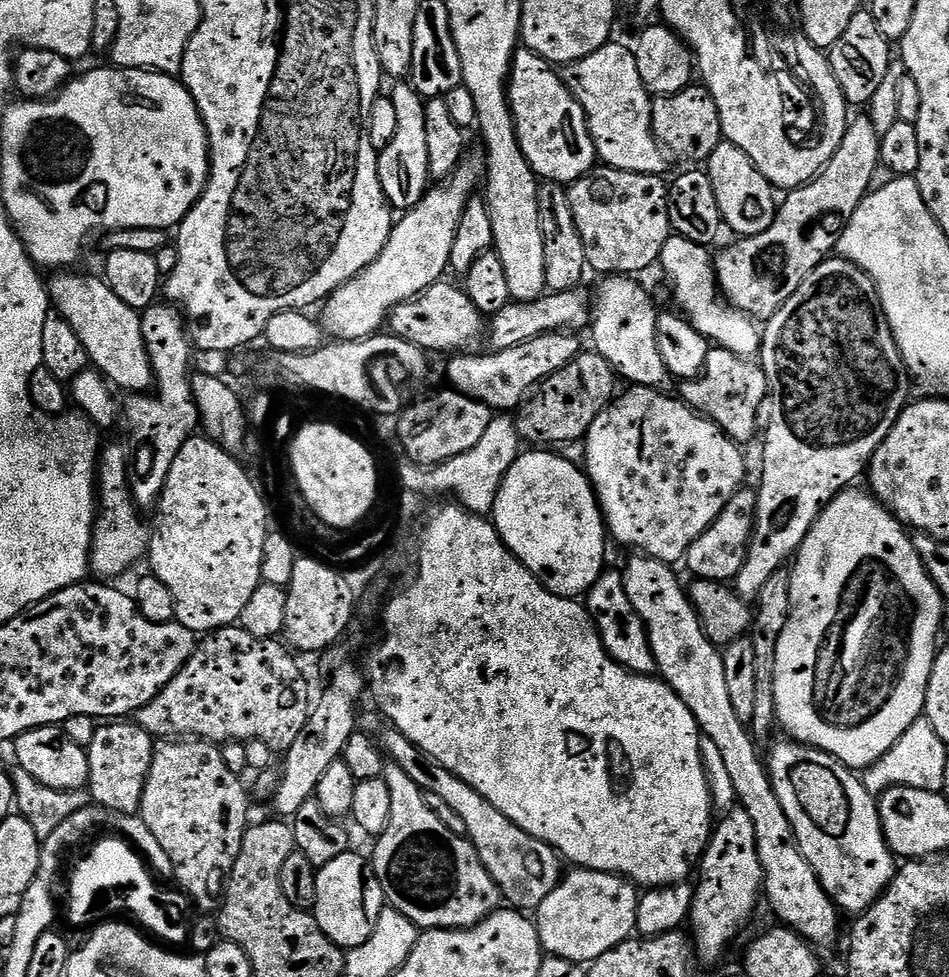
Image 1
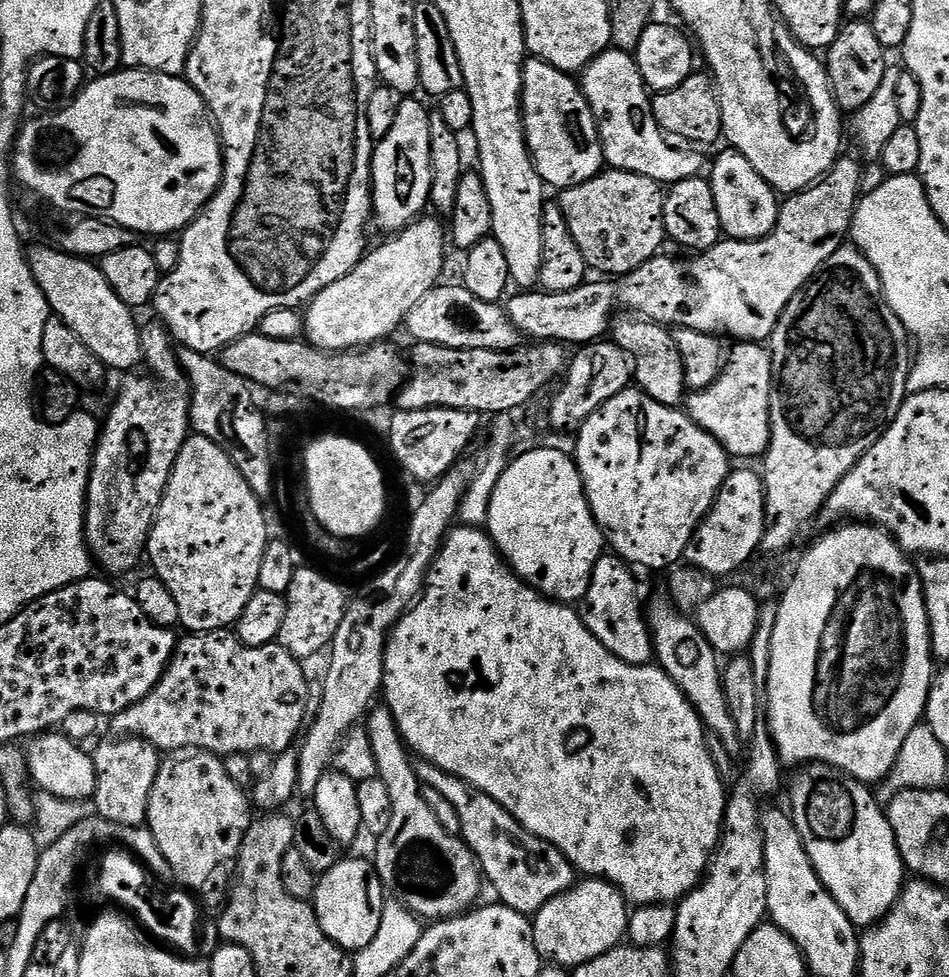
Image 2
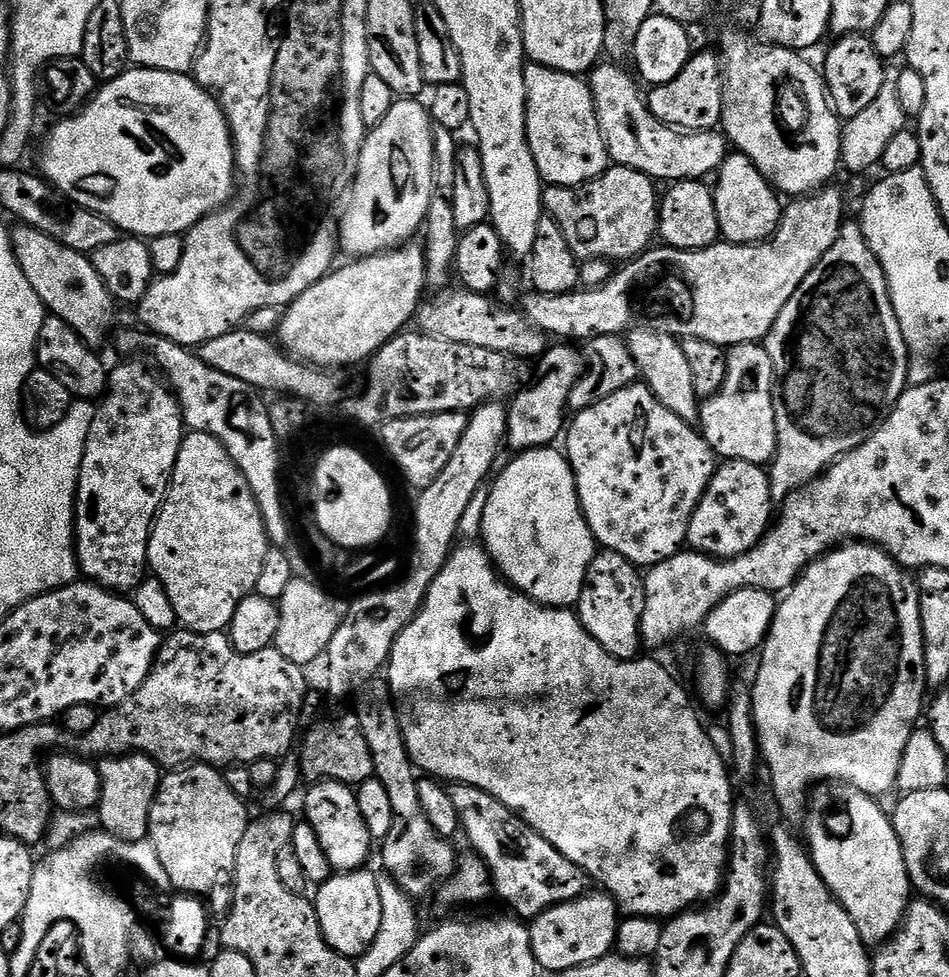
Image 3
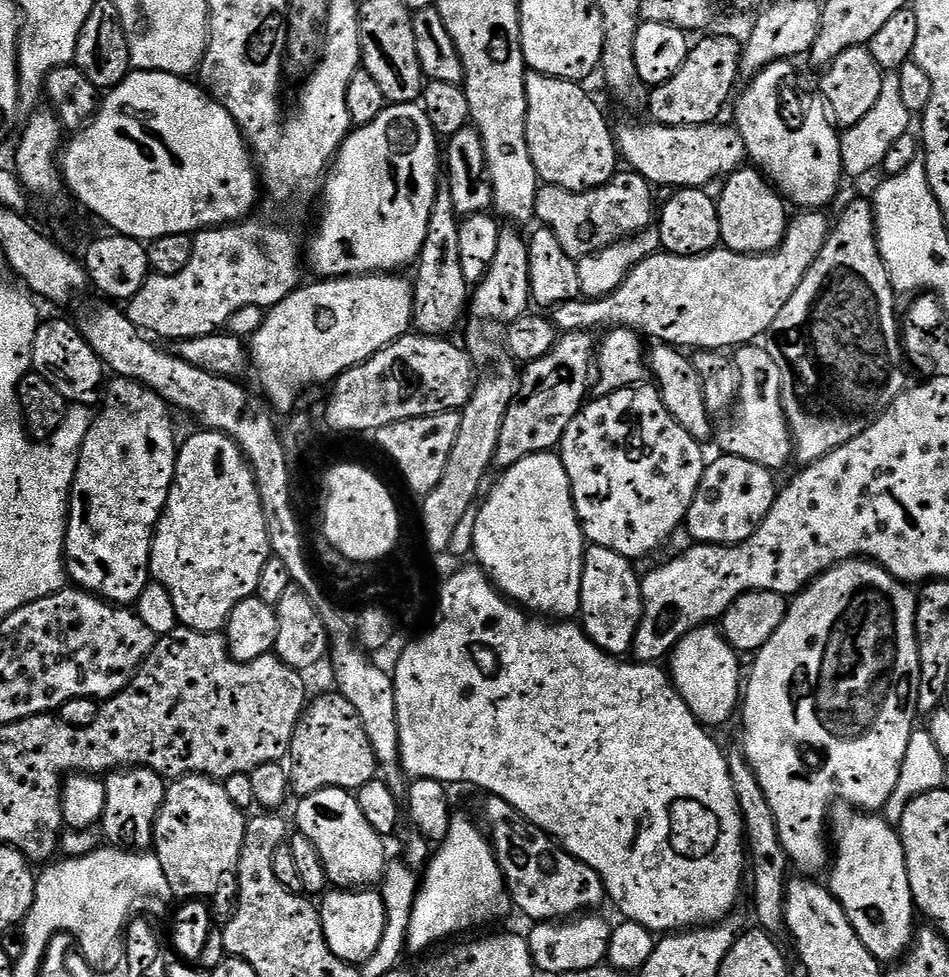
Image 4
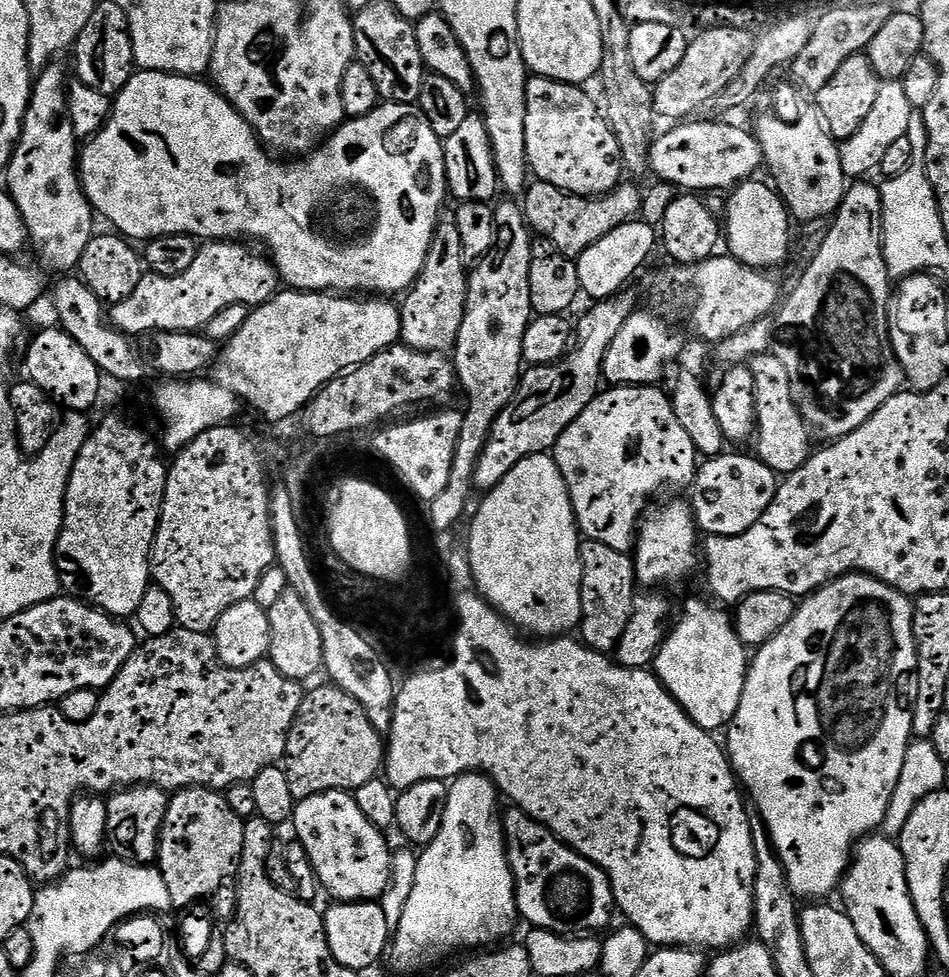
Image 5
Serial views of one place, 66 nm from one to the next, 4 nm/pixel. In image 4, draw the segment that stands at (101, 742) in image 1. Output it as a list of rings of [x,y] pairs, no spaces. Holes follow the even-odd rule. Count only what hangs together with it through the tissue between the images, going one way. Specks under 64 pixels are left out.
[[[147,766],[116,770],[104,780],[106,810],[102,821],[104,836],[109,845],[125,850],[148,850],[153,847],[152,835],[166,791],[165,777]]]

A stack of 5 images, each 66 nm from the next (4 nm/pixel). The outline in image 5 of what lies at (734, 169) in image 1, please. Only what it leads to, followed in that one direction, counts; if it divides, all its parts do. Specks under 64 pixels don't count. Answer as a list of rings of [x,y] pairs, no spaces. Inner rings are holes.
[[[753,178],[737,184],[731,189],[728,200],[728,224],[726,220],[726,248],[727,251],[738,262],[742,262],[751,268],[761,270],[773,270],[788,256],[788,251],[792,248],[792,224],[788,208],[784,204],[779,192],[771,183],[763,184],[760,178]]]

